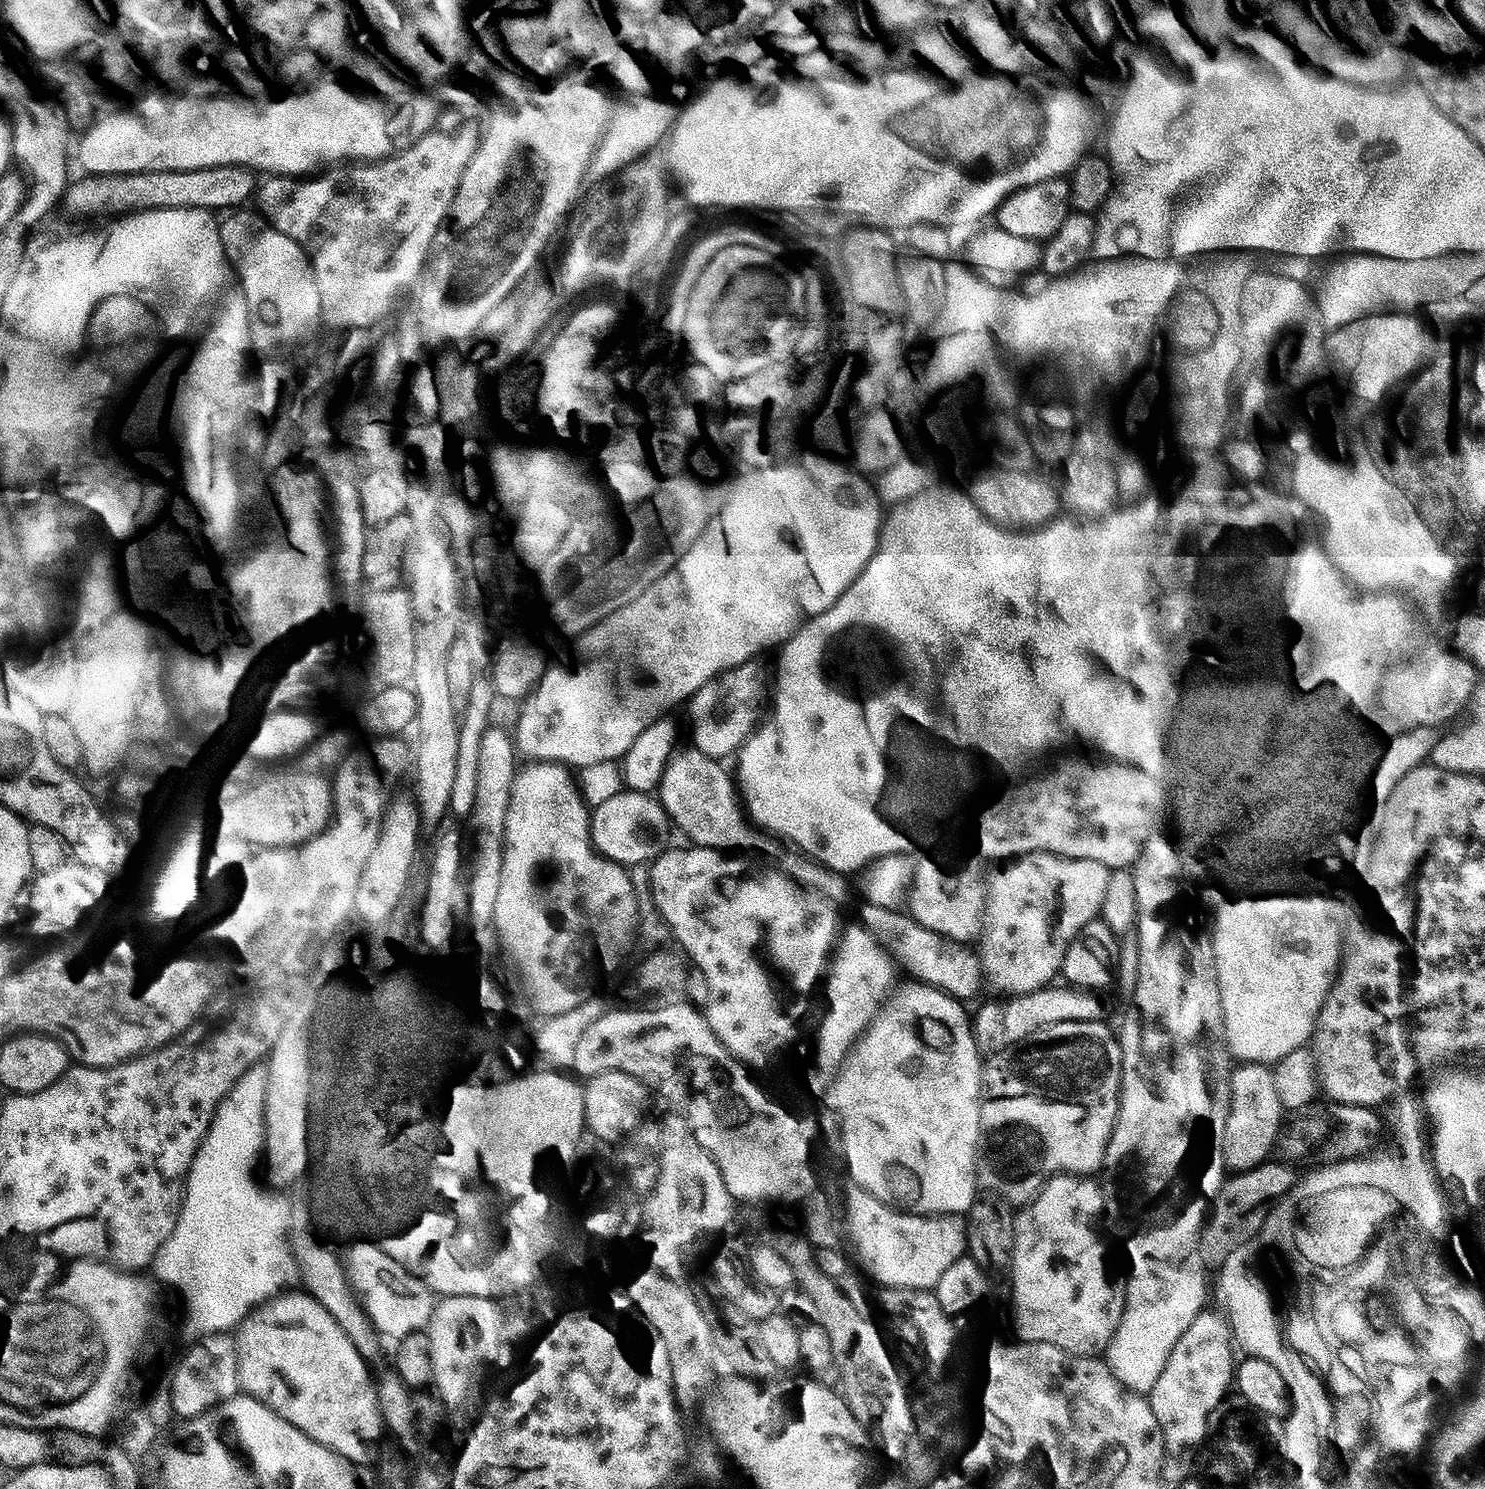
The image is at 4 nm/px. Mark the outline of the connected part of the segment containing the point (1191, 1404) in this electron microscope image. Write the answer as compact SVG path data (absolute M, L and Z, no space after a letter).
M1223 1311L1200 1312L1198 1318L1194 1318L1194 1322L1186 1326L1182 1338L1174 1342L1174 1350L1170 1350L1170 1356L1158 1375L1158 1380L1146 1396L1148 1403L1152 1405L1152 1413L1156 1415L1156 1427L1160 1430L1169 1461L1186 1455L1188 1448L1195 1449L1205 1439L1204 1427L1209 1427L1212 1413L1234 1384L1232 1348L1234 1349L1232 1323Z

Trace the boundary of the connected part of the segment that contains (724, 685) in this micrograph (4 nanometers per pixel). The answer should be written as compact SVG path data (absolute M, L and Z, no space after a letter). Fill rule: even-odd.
M753 658L736 668L726 670L722 675L706 682L706 686L699 688L686 701L688 732L692 735L691 747L702 750L702 754L718 761L723 761L724 756L731 757L739 753L749 734L755 732L761 723L770 696L770 672L760 662Z

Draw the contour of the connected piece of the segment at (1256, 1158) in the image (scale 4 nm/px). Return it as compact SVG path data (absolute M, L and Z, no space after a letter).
M1241 1063L1230 1077L1230 1128L1234 1133L1235 1147L1236 1144L1240 1147L1240 1152L1249 1160L1247 1162L1249 1165L1263 1164L1273 1155L1271 1152L1275 1150L1279 1140L1281 1143L1282 1133L1286 1128L1284 1115L1286 1115L1286 1109L1280 1093L1280 1078L1277 1075L1277 1069L1267 1064Z

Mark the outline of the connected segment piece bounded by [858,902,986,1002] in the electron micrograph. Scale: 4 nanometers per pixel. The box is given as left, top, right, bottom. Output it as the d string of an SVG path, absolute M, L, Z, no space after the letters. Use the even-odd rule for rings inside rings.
M867 902L861 903L859 923L863 924L886 948L896 957L897 963L909 972L909 977L917 981L933 984L936 988L943 989L948 995L956 1000L967 1001L967 996L976 996L986 984L983 962L980 960L977 949L959 940L951 940L926 926L922 926L916 921L916 917L900 908L887 908L886 906L876 906Z

